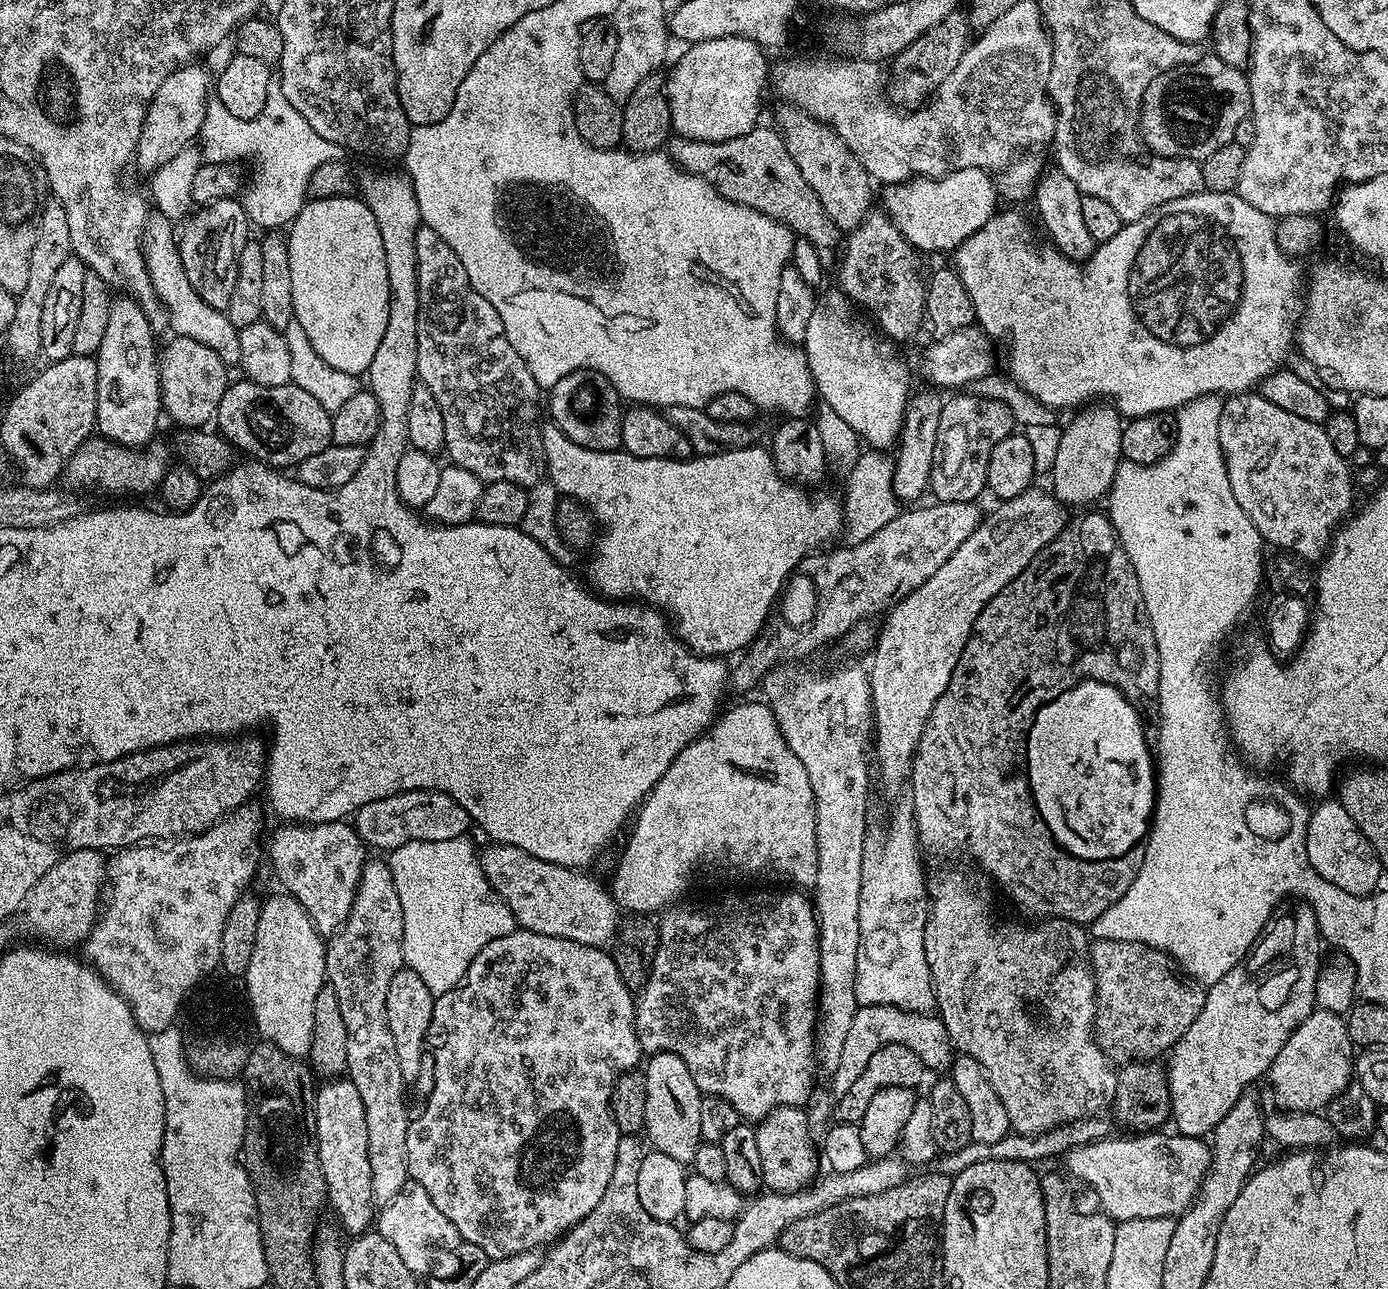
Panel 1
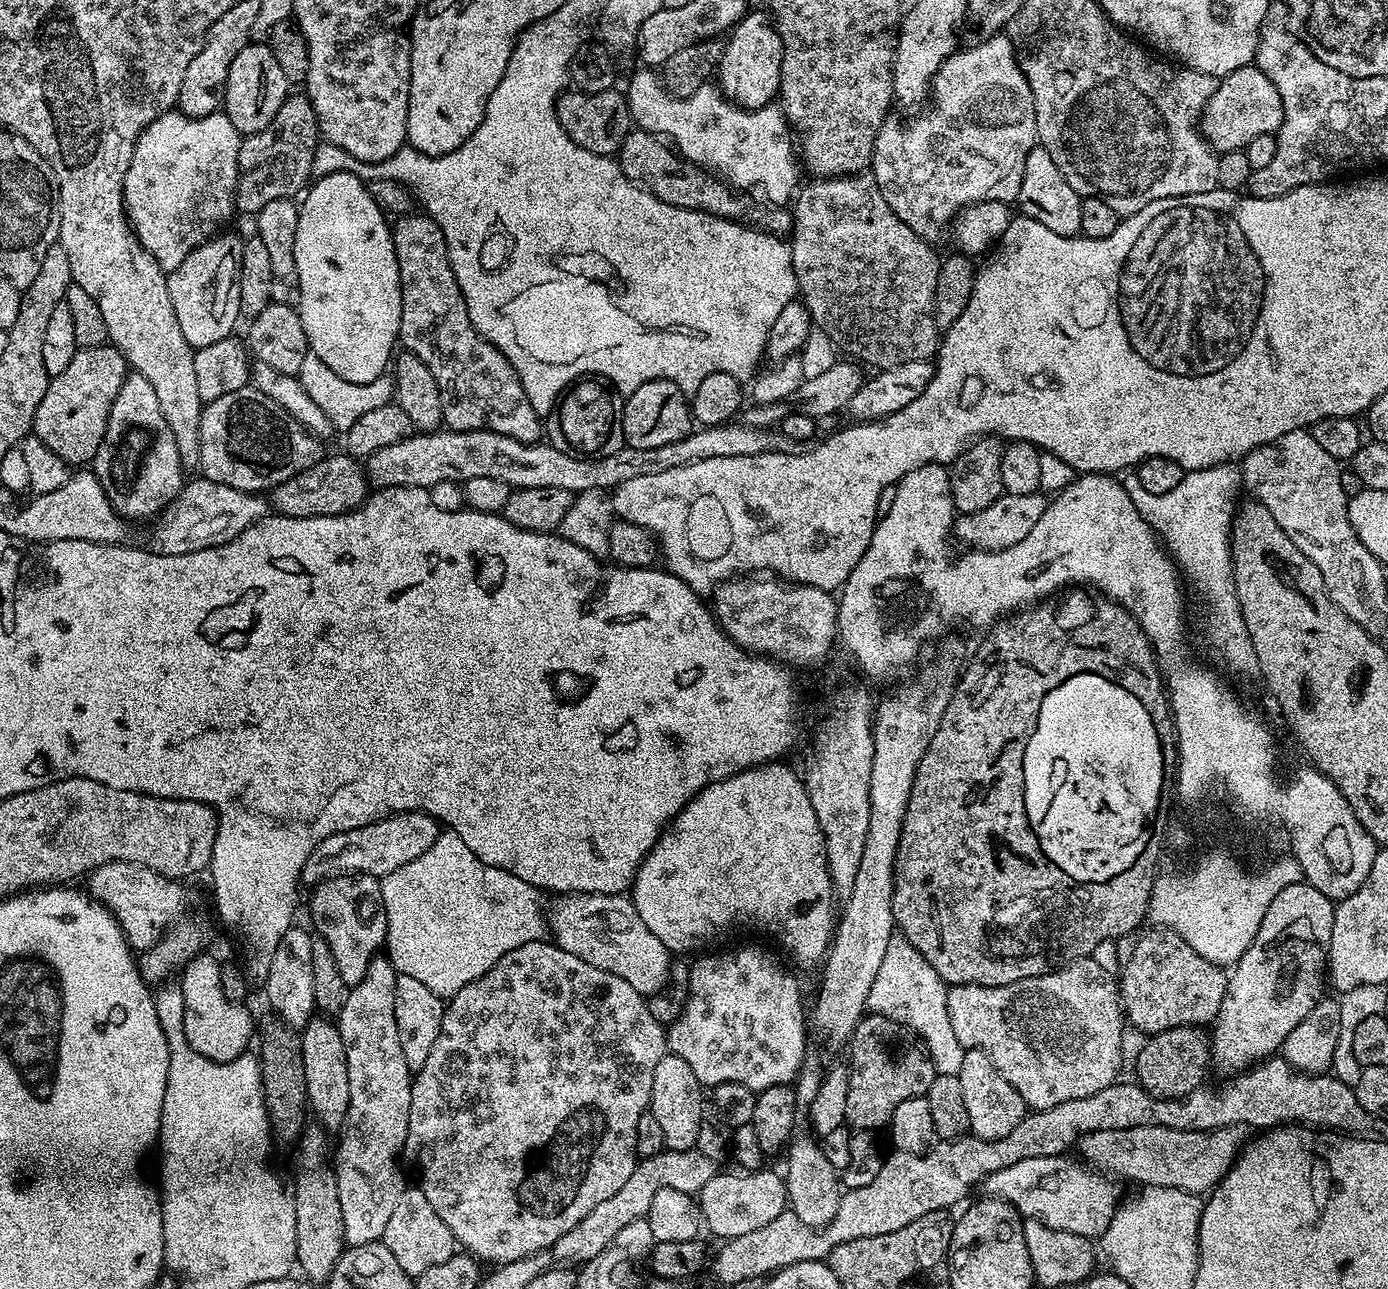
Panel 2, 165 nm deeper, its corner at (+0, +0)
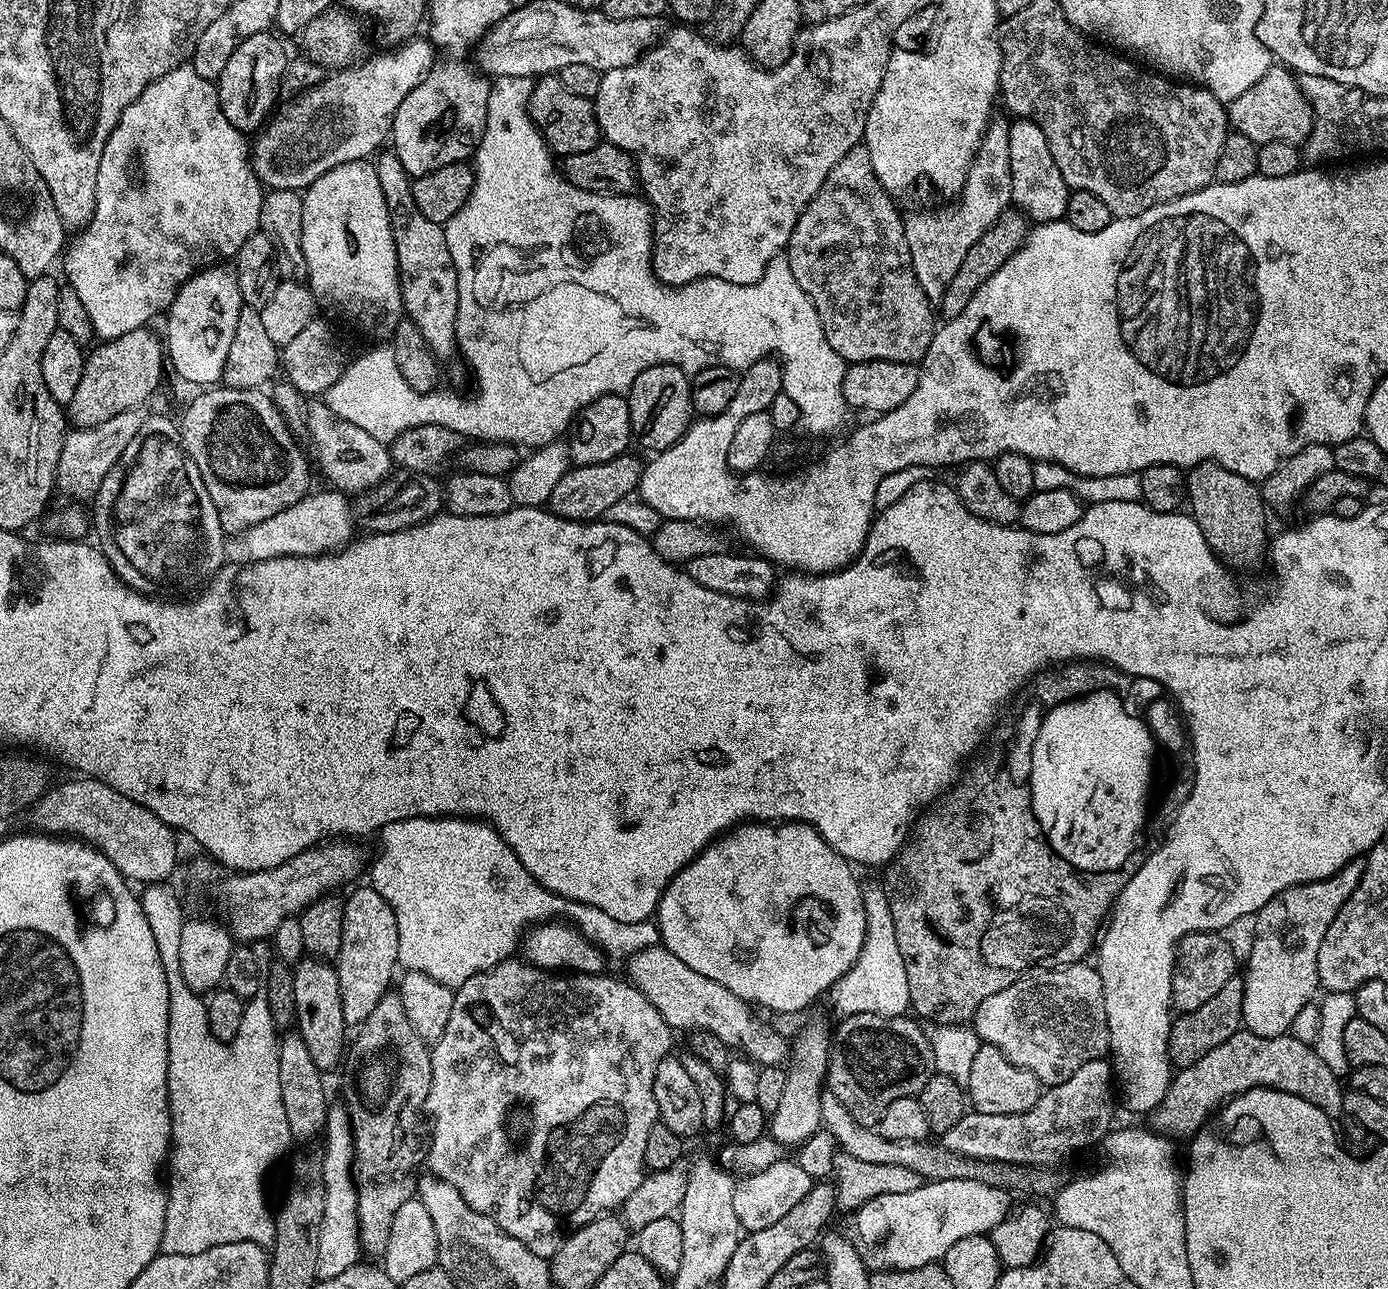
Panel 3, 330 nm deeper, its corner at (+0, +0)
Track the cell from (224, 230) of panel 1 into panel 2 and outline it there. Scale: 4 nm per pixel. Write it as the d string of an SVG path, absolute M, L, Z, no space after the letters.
M217 234L211 240L199 244L195 250L173 272L167 273L170 302L174 306L174 316L178 318L178 326L182 326L182 338L193 350L214 346L214 342L222 342L233 335L232 327L240 315L240 259L244 240L236 236Z

